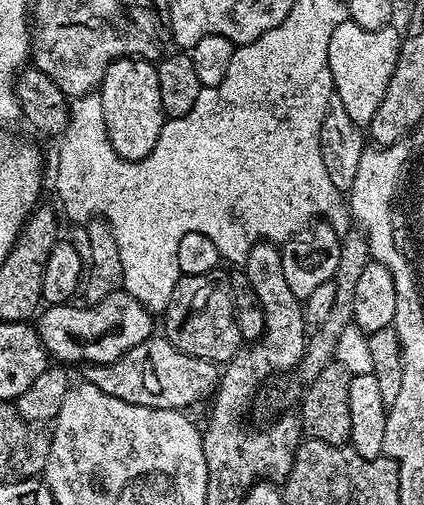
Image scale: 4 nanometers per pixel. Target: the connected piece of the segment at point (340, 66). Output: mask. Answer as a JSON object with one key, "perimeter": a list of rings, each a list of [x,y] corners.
{"perimeter":[[[346,22],[335,26],[335,34],[331,34],[327,58],[333,75],[333,91],[343,102],[348,117],[357,125],[367,126],[371,118],[375,118],[375,110],[379,110],[379,102],[383,102],[383,94],[387,94],[387,82],[391,82],[403,39],[402,33],[394,28],[367,30]]]}

